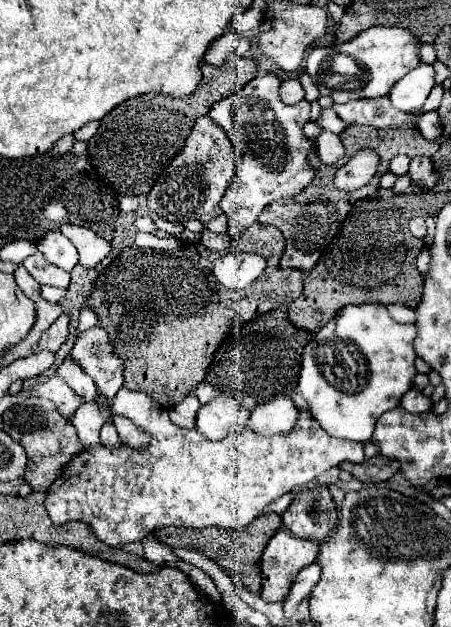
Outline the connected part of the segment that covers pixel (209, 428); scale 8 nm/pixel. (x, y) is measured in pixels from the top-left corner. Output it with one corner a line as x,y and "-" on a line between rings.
219,388
215,390
217,396
199,408
195,422
195,428
213,442
227,438
233,432
243,432
251,416
251,406
243,406
239,396
227,394

